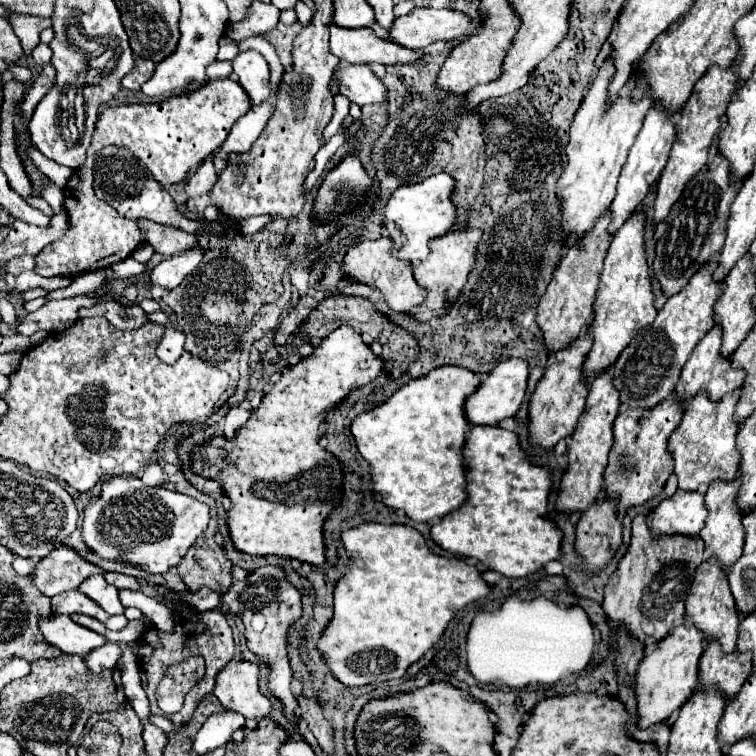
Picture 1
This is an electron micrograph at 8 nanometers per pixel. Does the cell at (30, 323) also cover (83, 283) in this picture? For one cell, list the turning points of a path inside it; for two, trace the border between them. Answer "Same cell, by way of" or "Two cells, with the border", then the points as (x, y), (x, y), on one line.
Two cells, with the border (47, 301), (75, 298), (76, 296), (83, 295), (91, 295)

